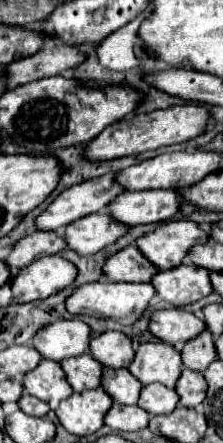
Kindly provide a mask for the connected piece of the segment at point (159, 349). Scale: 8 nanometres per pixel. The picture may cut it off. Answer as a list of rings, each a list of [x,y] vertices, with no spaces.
[[[145,342],[139,344],[135,360],[127,370],[141,382],[161,382],[167,388],[175,388],[175,382],[181,374],[181,354],[165,342]]]

